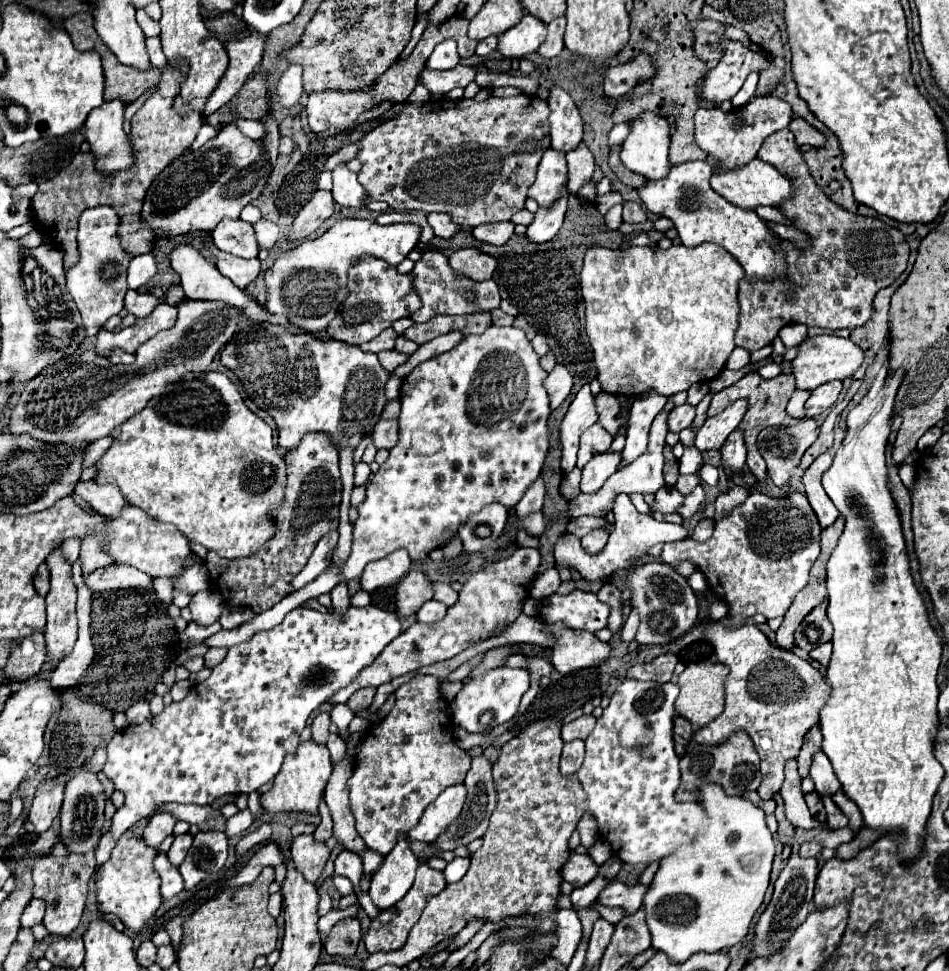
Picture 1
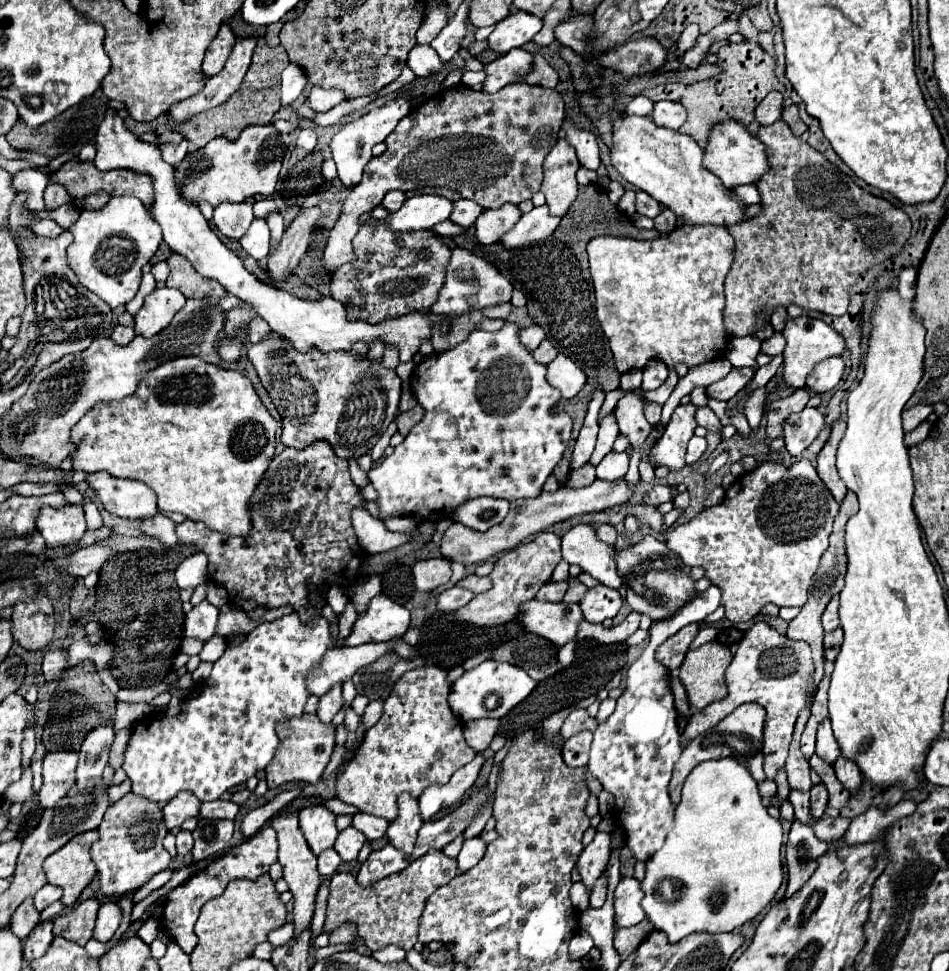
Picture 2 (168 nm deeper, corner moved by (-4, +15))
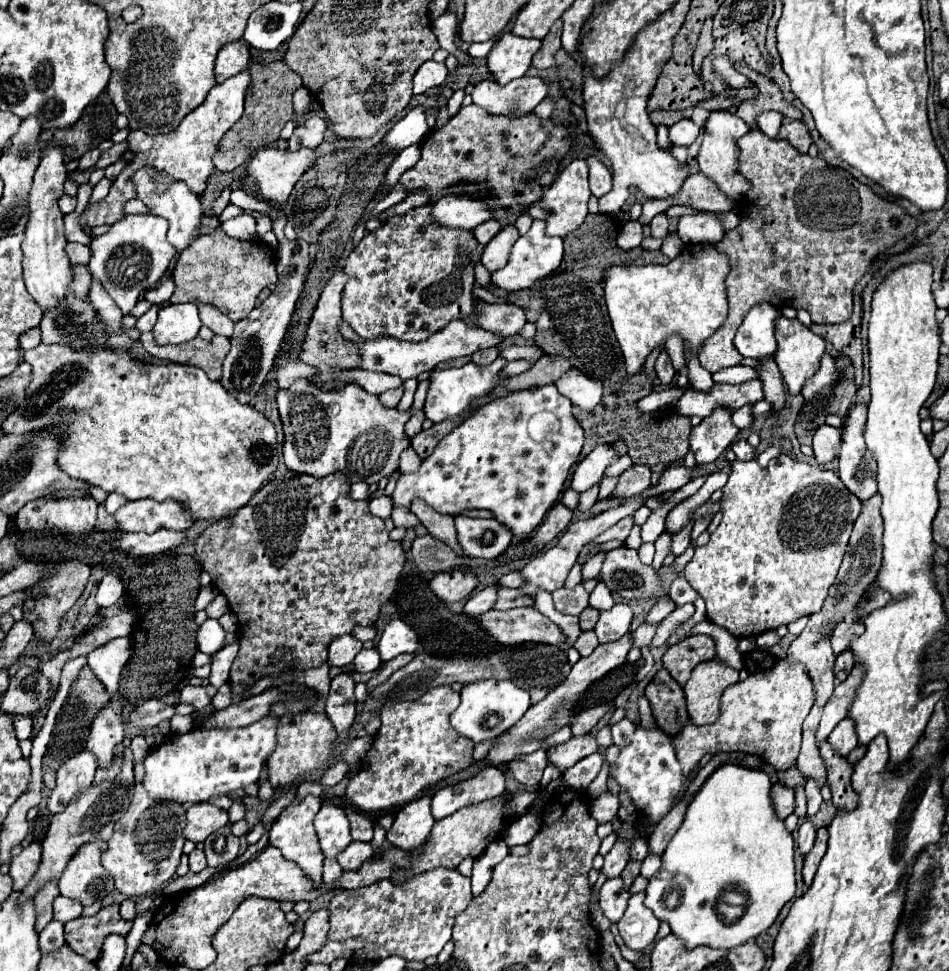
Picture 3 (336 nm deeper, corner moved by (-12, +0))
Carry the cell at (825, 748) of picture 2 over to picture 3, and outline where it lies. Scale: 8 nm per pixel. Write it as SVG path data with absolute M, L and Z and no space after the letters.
M848 718L840 720L838 726L832 730L832 734L828 736L828 742L830 742L830 746L832 746L832 750L836 754L840 754L842 758L846 758L858 746L852 720L848 720Z

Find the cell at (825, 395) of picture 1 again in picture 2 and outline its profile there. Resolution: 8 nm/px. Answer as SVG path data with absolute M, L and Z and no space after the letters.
M830 357L828 361L822 361L822 365L816 365L816 371L808 375L806 387L814 393L826 393L832 391L844 375L844 361L842 357Z

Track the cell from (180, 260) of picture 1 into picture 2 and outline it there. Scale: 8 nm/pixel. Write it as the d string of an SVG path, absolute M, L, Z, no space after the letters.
M108 109L102 125L98 127L96 141L98 141L98 153L96 153L94 165L100 171L132 169L136 173L152 177L152 185L154 185L152 217L160 223L166 245L172 251L182 253L200 275L220 281L230 295L236 295L238 299L242 299L246 303L252 303L254 309L258 311L258 315L270 325L270 329L274 333L278 333L280 337L290 339L290 343L300 353L308 353L310 349L318 349L322 353L348 351L352 347L352 343L356 343L356 341L364 341L368 345L374 341L382 341L384 345L398 349L400 361L412 361L412 357L418 353L420 345L424 341L432 339L434 325L438 325L442 333L448 331L452 319L446 315L436 317L430 309L414 311L414 313L408 313L402 317L392 317L392 319L372 325L366 321L350 321L346 317L346 309L332 297L324 297L322 301L304 301L304 299L290 295L288 291L260 283L252 273L248 273L244 269L242 259L238 255L234 255L216 237L216 233L212 233L212 229L208 227L208 221L200 213L198 205L192 205L192 203L184 201L184 197L180 197L180 185L176 185L176 181L174 181L174 167L162 159L162 153L156 145L144 143L134 133L130 133L124 127L124 121L112 109Z

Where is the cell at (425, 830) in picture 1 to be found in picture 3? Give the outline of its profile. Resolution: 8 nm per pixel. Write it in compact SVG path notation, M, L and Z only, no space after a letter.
M486 766L476 776L438 790L432 796L432 816L434 820L442 820L464 806L474 806L478 802L492 800L502 792L504 792L502 770L496 766Z

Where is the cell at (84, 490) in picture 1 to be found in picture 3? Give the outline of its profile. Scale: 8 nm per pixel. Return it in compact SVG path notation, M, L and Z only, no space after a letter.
M130 500L114 512L116 524L122 532L146 532L152 534L160 528L186 530L194 524L184 516L184 508L174 500Z

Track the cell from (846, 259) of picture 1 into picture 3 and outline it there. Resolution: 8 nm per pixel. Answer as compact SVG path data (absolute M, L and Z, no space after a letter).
M750 130L746 136L742 136L738 140L738 148L740 148L740 172L744 176L748 176L748 180L752 180L752 188L748 192L748 196L744 196L744 200L740 200L740 216L742 216L742 222L724 234L724 238L716 244L722 252L726 252L730 256L730 274L728 274L728 302L730 302L730 312L728 312L728 320L720 326L720 330L716 330L710 340L704 342L704 348L700 350L700 364L702 368L706 368L708 372L718 372L720 368L728 368L728 366L736 366L742 362L742 354L736 350L734 346L734 336L736 336L736 330L740 328L744 316L750 312L752 306L756 304L762 304L762 302L768 302L772 306L776 306L778 310L780 308L786 308L786 306L792 306L796 310L806 310L810 316L812 316L812 322L818 322L818 324L842 324L846 322L850 316L852 316L852 290L856 286L856 282L870 270L870 264L872 260L876 258L876 254L892 248L896 242L900 242L902 238L906 238L908 234L912 234L916 230L916 220L912 216L908 216L900 206L892 204L892 202L886 202L882 198L878 198L874 194L872 198L872 190L864 184L860 184L852 174L844 172L842 168L834 168L830 164L826 164L822 158L812 158L808 154L800 154L788 140L774 140L774 138L768 138L764 136L760 130Z

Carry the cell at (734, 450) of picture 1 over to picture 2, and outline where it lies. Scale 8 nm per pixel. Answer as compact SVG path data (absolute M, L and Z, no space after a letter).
M760 387L760 389L752 391L752 393L750 393L750 397L748 397L748 401L746 401L744 413L746 413L746 417L748 417L748 423L750 423L750 427L752 427L752 429L756 429L756 427L760 425L762 417L764 417L766 395L768 395L766 387Z

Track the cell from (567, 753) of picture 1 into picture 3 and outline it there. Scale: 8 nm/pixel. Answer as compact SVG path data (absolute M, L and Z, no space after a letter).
M598 752L590 754L588 758L582 758L580 762L576 762L564 772L566 786L572 790L586 790L588 784L598 776L602 762L604 762L604 756Z

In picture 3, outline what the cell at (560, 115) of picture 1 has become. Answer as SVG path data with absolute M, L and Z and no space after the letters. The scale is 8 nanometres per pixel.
M596 156L586 158L586 162L588 162L588 168L590 168L590 176L588 176L590 190L592 190L592 194L596 198L600 198L606 192L610 192L610 188L612 188L612 174L606 168L606 164L600 158L596 158Z

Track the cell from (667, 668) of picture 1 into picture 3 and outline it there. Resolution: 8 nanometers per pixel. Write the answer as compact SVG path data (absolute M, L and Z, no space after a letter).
M694 634L688 640L682 640L676 646L670 646L664 654L664 668L670 672L670 676L678 682L678 684L686 684L686 680L690 678L690 672L696 664L712 660L716 656L716 648L714 648L714 640L710 636L702 636L702 634Z

